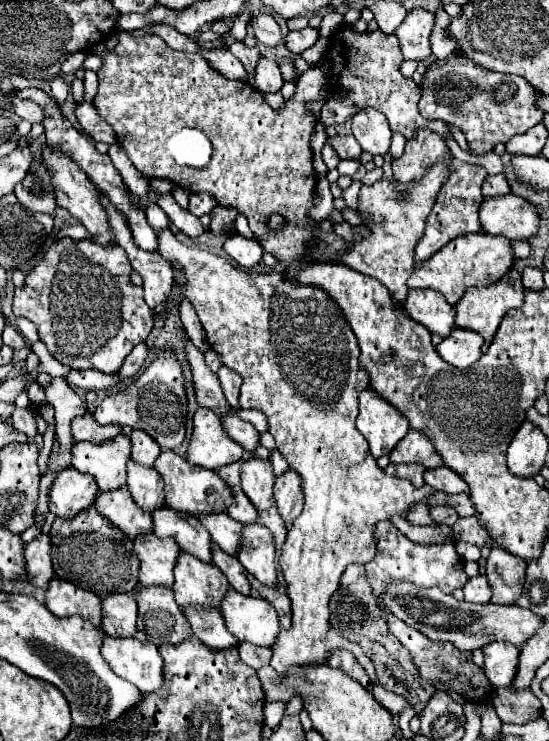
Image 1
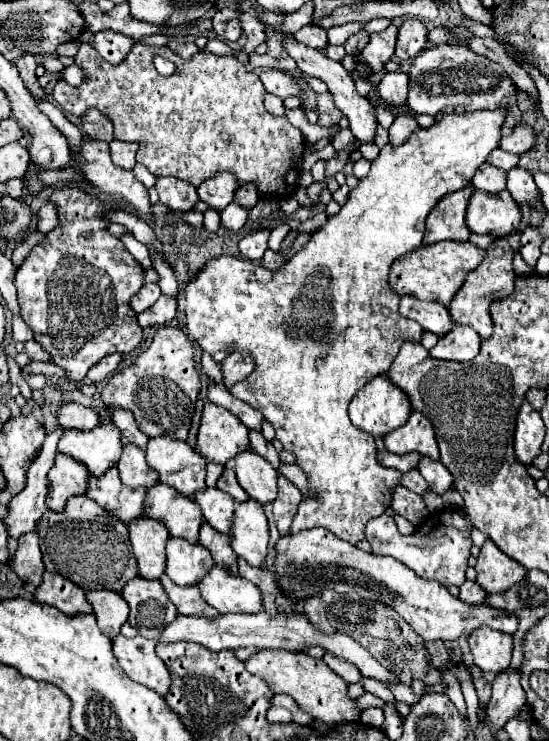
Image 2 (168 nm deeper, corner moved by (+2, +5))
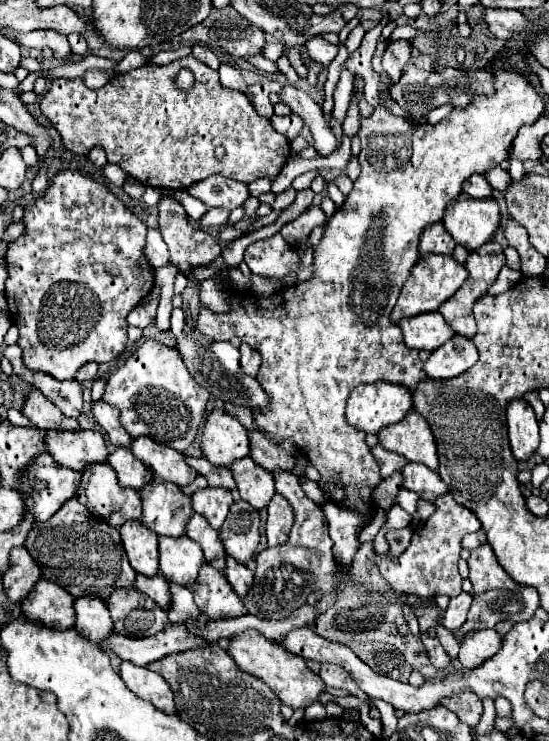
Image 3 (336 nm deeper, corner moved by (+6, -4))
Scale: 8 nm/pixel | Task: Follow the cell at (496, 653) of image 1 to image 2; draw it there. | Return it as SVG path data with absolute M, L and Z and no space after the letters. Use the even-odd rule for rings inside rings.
M478 628L468 638L474 664L482 672L500 674L510 666L512 660L512 636L496 632L492 628Z

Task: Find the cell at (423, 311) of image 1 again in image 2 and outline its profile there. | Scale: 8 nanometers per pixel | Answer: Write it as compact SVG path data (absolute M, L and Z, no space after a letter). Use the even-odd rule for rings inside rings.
M404 294L400 300L400 314L406 318L416 320L424 330L434 332L438 336L444 336L452 330L454 322L450 318L450 312L440 302L428 302L420 300L412 294Z

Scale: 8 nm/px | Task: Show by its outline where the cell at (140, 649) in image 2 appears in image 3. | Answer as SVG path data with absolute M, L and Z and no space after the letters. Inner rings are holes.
M126 661L122 663L120 677L136 697L150 701L162 713L168 713L168 715L176 713L174 693L158 673Z

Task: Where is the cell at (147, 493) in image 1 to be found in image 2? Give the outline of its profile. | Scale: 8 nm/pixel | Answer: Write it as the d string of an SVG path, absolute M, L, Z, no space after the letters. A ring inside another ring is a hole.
M134 444L124 446L124 452L116 468L120 470L122 484L126 484L128 488L150 488L158 482L158 472L146 464L144 452Z

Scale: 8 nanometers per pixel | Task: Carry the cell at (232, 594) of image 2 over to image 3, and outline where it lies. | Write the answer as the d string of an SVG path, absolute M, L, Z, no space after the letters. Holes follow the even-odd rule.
M208 563L200 567L200 573L196 577L194 601L208 619L240 617L248 613L242 599L232 593L232 587L224 581L224 575Z

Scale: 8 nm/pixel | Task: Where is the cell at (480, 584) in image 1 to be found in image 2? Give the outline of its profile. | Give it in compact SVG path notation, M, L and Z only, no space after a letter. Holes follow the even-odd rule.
M466 580L460 586L460 600L468 602L468 604L480 604L480 602L484 602L484 598L486 598L486 592L474 580Z

